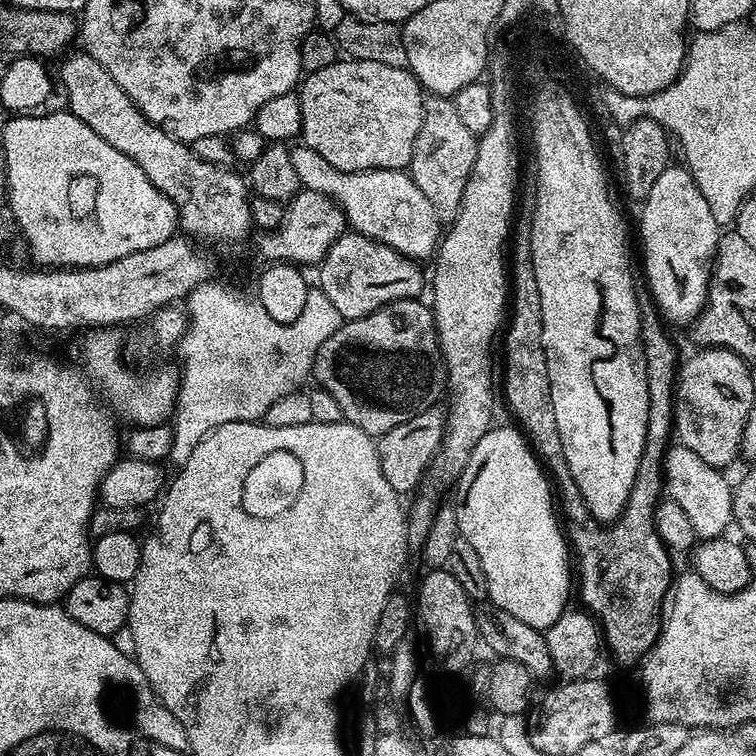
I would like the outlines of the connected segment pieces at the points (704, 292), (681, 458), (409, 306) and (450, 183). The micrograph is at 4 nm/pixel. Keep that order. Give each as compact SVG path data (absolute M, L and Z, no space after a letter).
M669 166L654 182L654 190L650 190L648 199L643 201L644 213L640 216L640 240L644 243L644 272L646 283L660 309L665 321L673 320L676 324L691 325L708 302L708 286L712 279L712 270L716 259L716 247L720 245L721 225L717 224L714 214L710 214L710 206L706 206L706 198L698 190L692 173L687 167Z
M676 442L664 453L664 487L667 495L686 510L690 522L694 522L694 530L700 540L717 539L734 520L732 502L734 488L724 481L725 473L718 468L712 468L694 451L684 444Z
M420 298L396 300L393 304L374 310L369 316L341 323L340 329L330 334L326 342L322 342L312 363L311 375L314 380L316 376L317 382L320 383L317 385L328 392L334 402L338 402L344 420L358 426L373 438L385 436L387 432L394 430L394 426L406 422L410 416L417 415L418 408L412 404L392 404L396 396L404 396L407 392L416 396L428 388L429 368L418 362L416 356L424 356L424 348L438 348L438 341L431 307L422 301Z
M432 94L425 99L422 130L418 130L418 138L414 142L410 175L418 190L422 190L422 194L441 217L455 217L460 209L462 196L476 161L477 143L477 137L466 130L462 118L458 118L455 103L449 97Z

